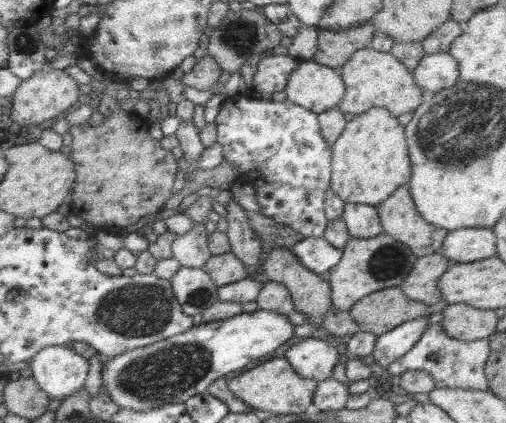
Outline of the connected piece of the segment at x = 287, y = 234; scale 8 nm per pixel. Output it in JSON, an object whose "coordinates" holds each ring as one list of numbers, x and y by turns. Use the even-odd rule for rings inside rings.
{"coordinates":[[247,210,250,222,254,224,260,237,264,237,265,252,271,252,275,246,285,246,293,248,296,244,304,242,307,238,294,231,288,224,282,224,262,212]]}

